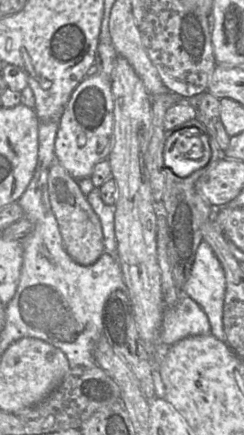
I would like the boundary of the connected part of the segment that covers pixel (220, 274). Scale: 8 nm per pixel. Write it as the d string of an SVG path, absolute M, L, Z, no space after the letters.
M202 241L198 245L189 278L179 290L204 310L211 326L211 334L226 342L223 328L225 273L207 242Z

